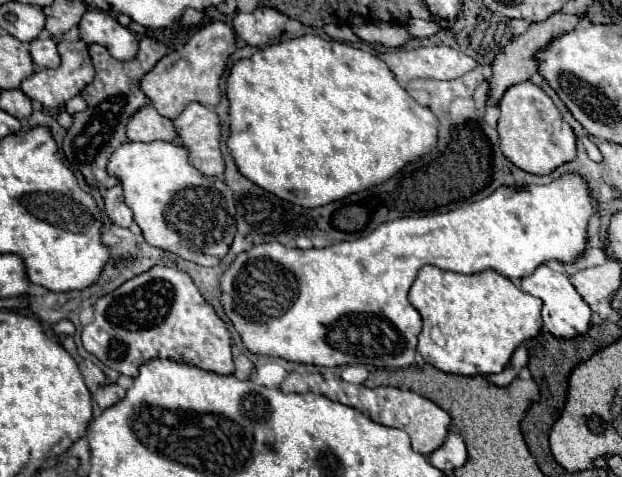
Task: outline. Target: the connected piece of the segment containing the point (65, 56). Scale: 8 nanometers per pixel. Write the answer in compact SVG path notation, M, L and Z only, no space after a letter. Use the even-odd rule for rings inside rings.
M76 38L70 42L68 40L58 42L58 54L62 60L58 68L46 68L42 72L36 72L34 76L26 78L20 86L28 98L44 104L46 108L62 106L66 100L78 96L82 92L82 88L86 88L94 80L94 64L92 64L92 58L88 54L88 44L84 40Z

